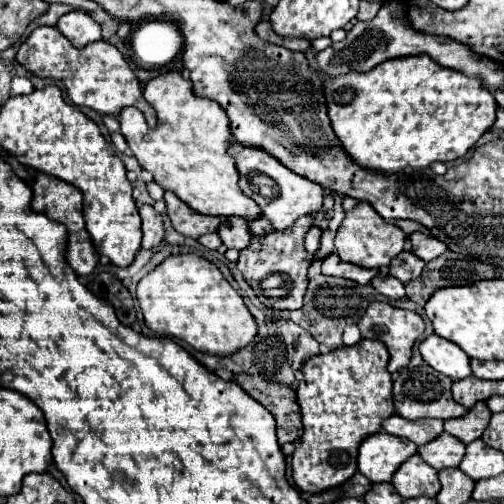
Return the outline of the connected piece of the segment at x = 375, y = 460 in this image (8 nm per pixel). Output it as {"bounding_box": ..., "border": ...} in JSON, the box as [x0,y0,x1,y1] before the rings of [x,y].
{"bounding_box":[358,431,416,483],"border":[[[384,431],[362,441],[358,453],[358,471],[372,483],[390,481],[392,473],[416,453],[416,443],[404,437],[392,437]]]}

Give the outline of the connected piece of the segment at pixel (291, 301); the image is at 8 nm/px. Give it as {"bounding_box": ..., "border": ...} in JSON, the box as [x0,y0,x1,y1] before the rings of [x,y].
{"bounding_box":[238,215,314,311],"border":[[[304,215],[288,231],[270,231],[266,235],[252,233],[250,245],[240,251],[238,269],[266,307],[286,311],[302,307],[302,297],[308,287],[308,267],[314,257],[304,249],[304,237],[312,225],[314,217]]]}

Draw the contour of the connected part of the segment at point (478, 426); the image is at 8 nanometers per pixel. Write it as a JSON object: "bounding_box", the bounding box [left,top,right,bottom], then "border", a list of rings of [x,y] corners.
{"bounding_box":[444,401,492,445],"border":[[[478,401],[464,417],[444,421],[444,431],[454,435],[456,439],[460,439],[466,445],[466,443],[470,443],[482,435],[490,417],[492,417],[492,413],[488,411],[486,403]]]}

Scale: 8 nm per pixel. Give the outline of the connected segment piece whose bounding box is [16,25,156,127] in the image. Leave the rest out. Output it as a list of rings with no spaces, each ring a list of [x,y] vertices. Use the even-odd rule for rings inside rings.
[[[40,25],[20,45],[20,49],[16,53],[16,61],[38,77],[62,81],[66,87],[66,93],[74,105],[90,107],[98,113],[108,113],[108,115],[118,115],[118,111],[122,107],[132,105],[146,113],[144,117],[152,127],[156,125],[156,111],[142,97],[142,89],[140,89],[140,83],[138,83],[134,71],[130,69],[130,65],[126,63],[122,53],[104,39],[94,41],[94,43],[86,45],[84,49],[76,49],[56,27]]]

